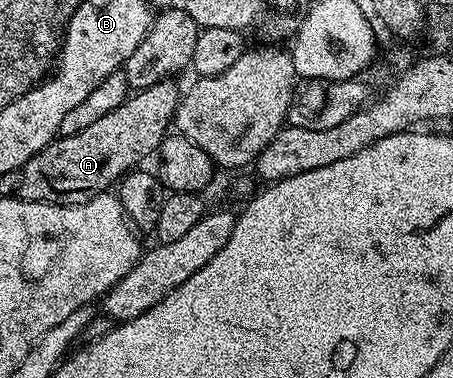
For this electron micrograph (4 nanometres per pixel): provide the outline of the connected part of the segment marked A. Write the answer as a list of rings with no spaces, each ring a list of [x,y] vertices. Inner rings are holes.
[[[165,80],[154,84],[145,90],[135,91],[114,112],[106,112],[102,120],[94,120],[90,128],[82,128],[77,134],[65,134],[56,137],[42,152],[38,152],[19,171],[19,197],[27,202],[52,202],[55,206],[73,206],[82,204],[94,196],[105,193],[115,187],[129,170],[137,169],[143,158],[151,159],[159,150],[164,135],[169,133],[176,117],[176,105],[180,103],[181,87],[175,86],[175,81]]]

